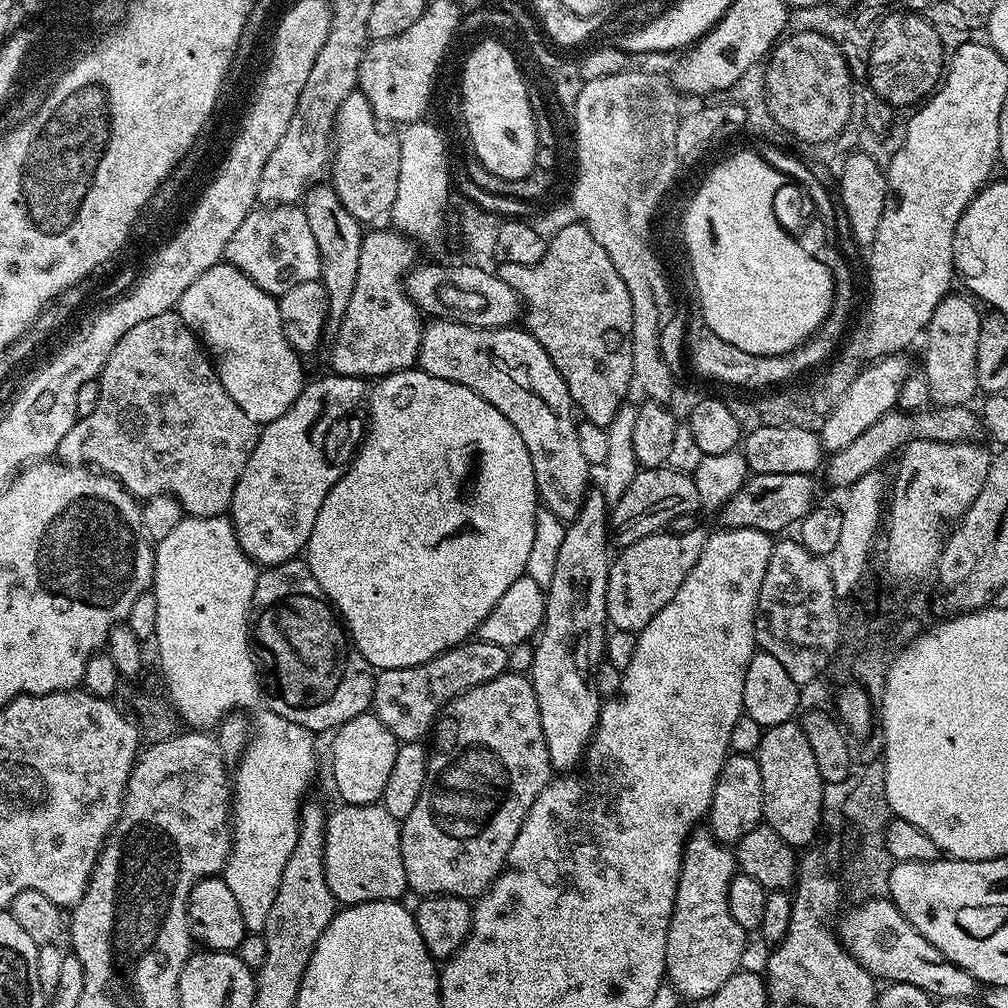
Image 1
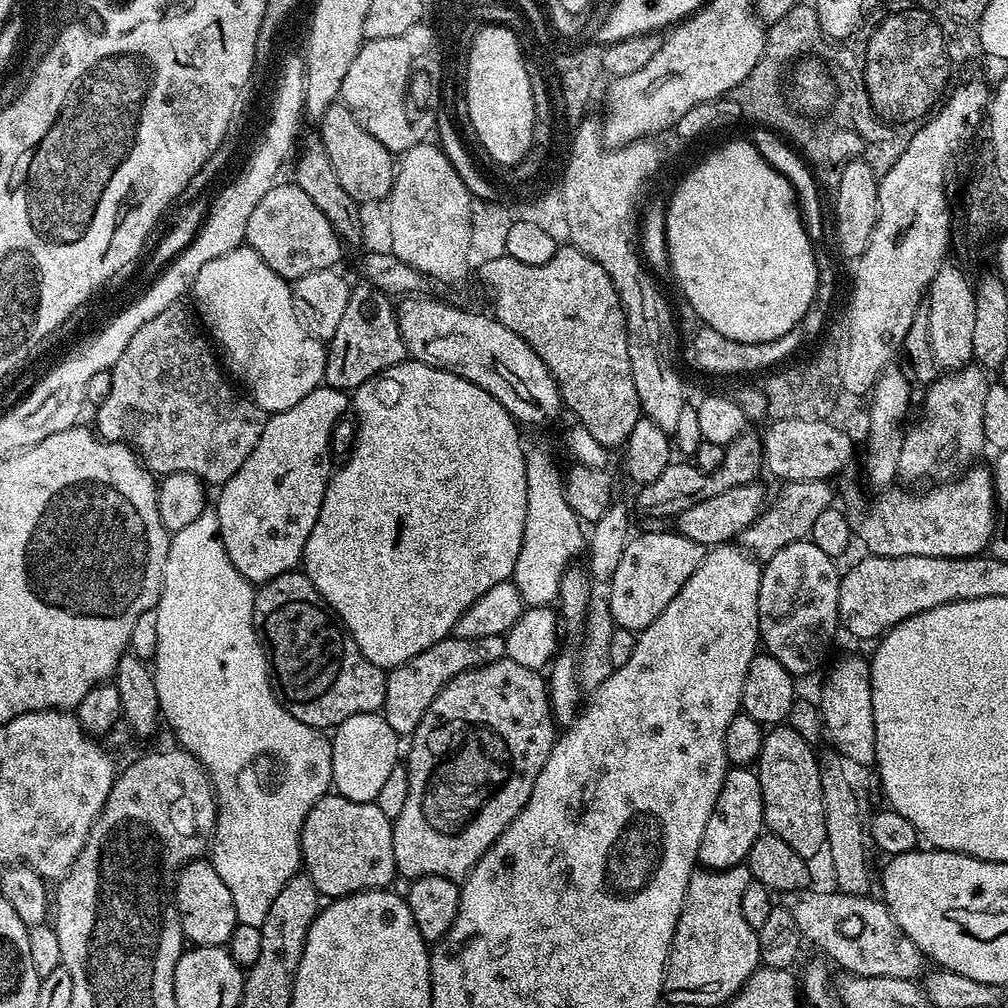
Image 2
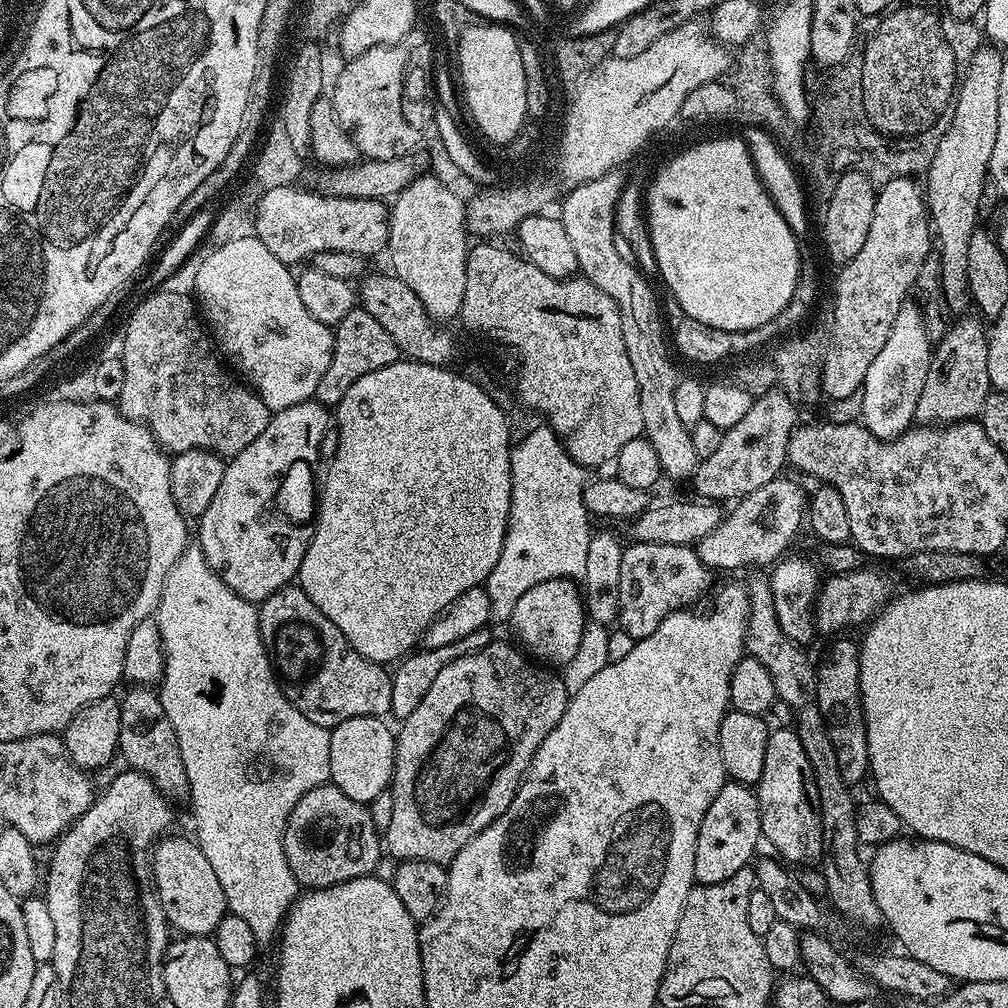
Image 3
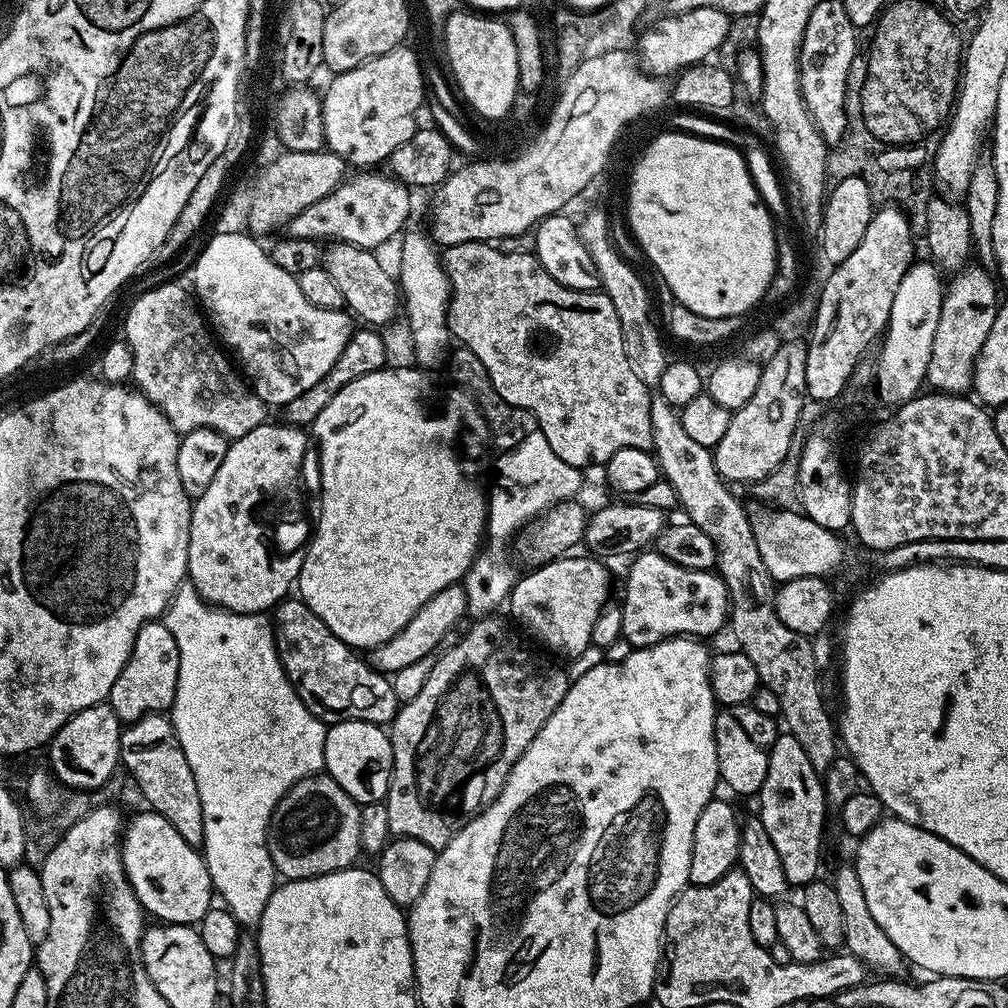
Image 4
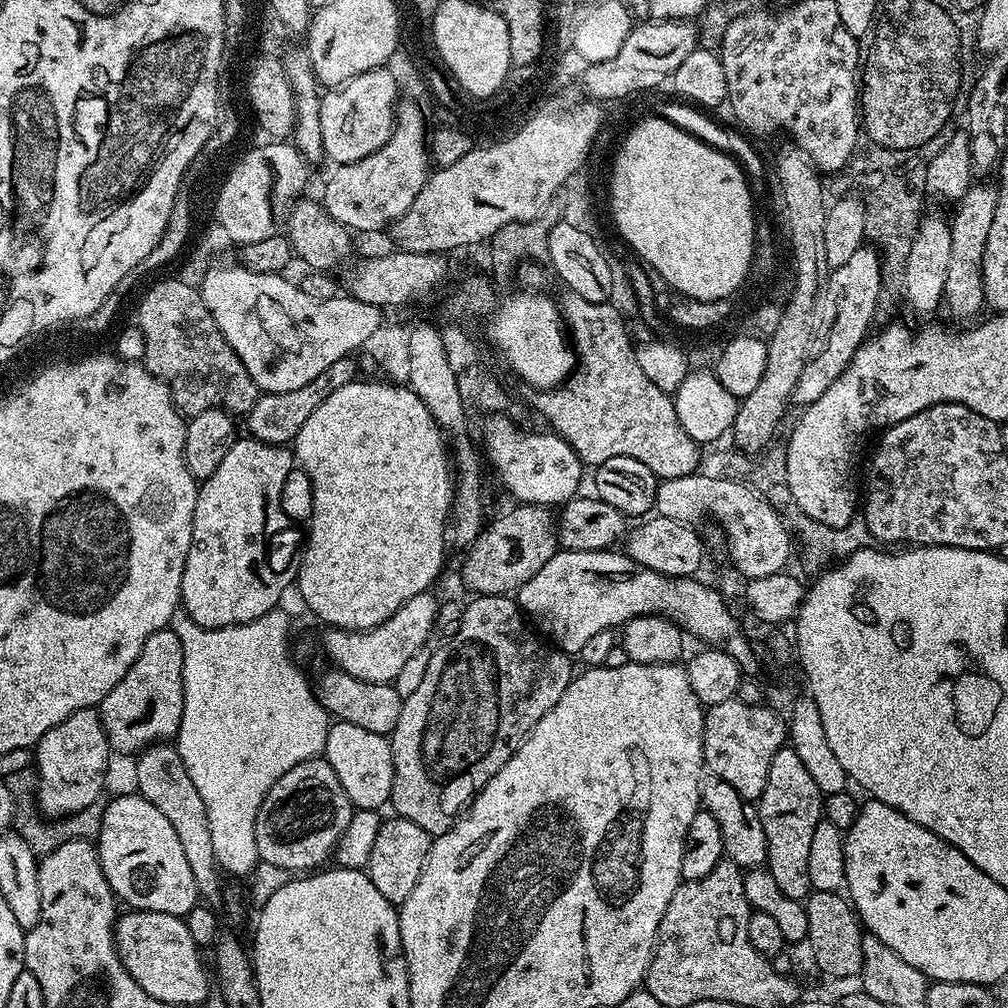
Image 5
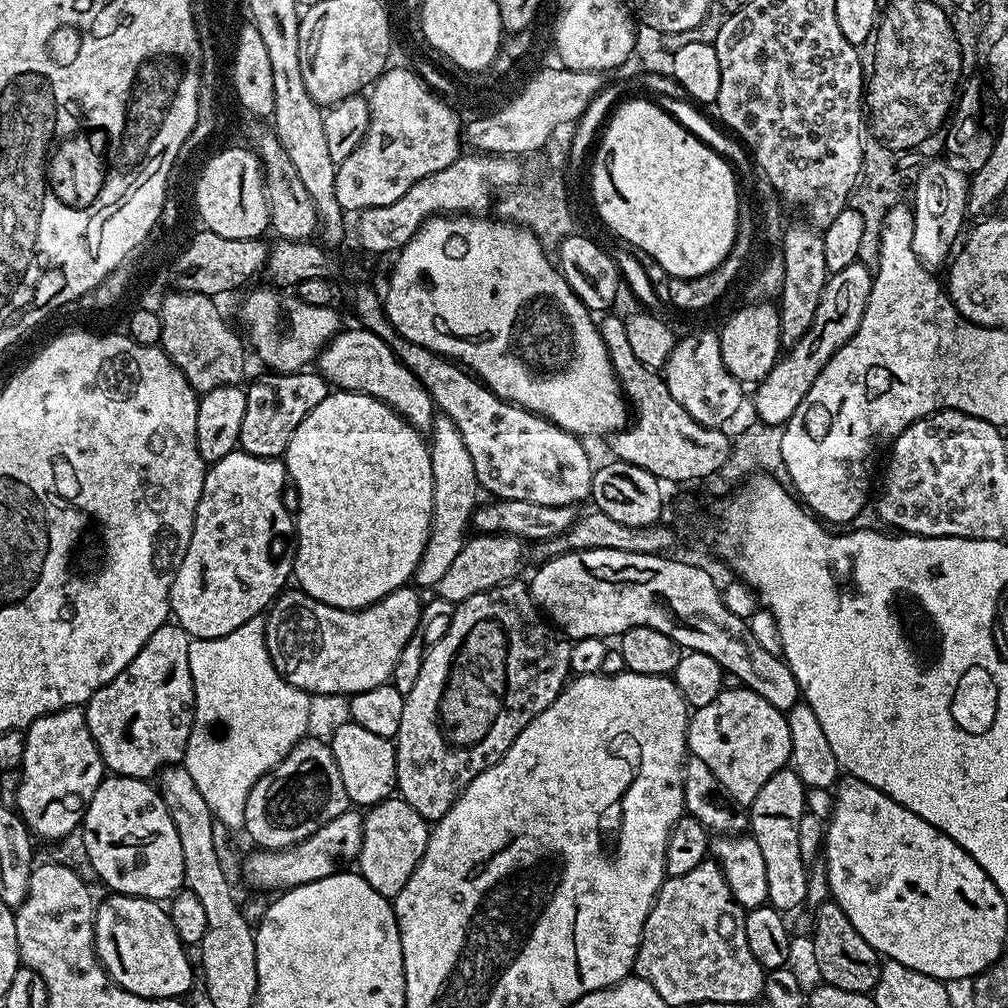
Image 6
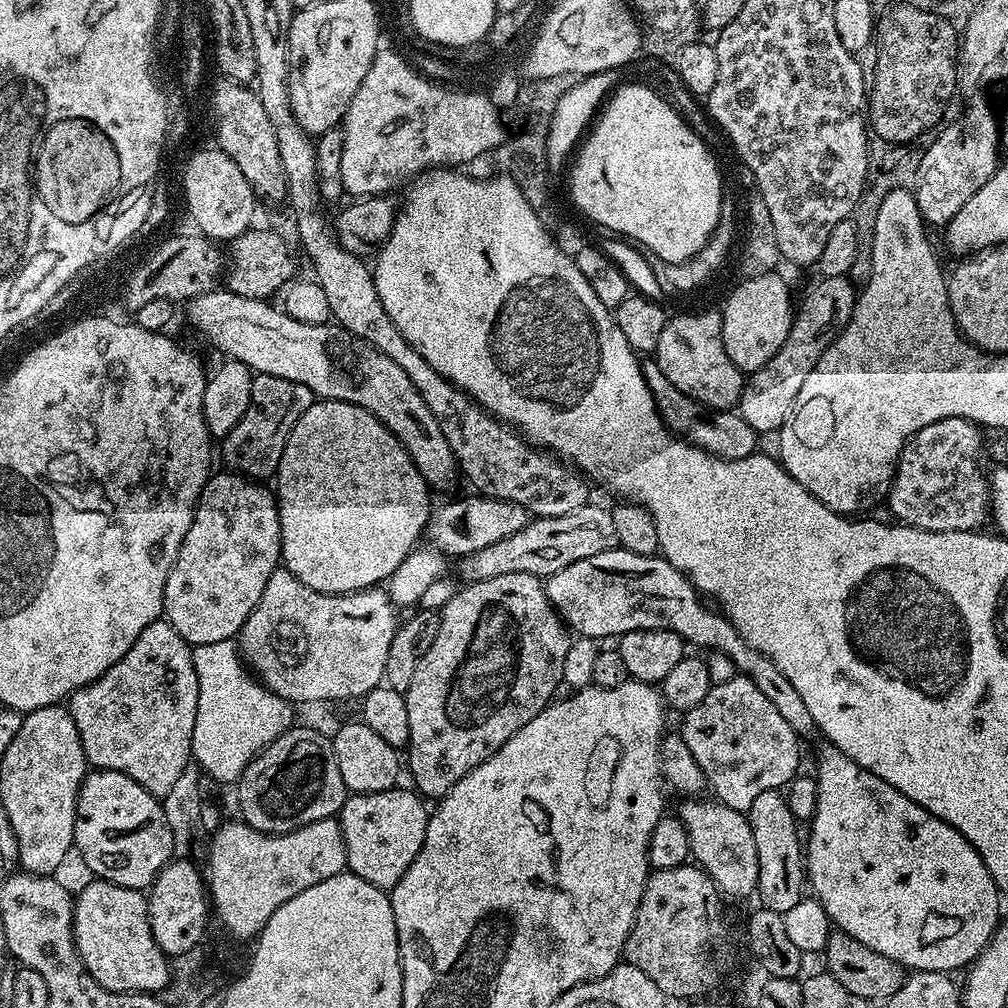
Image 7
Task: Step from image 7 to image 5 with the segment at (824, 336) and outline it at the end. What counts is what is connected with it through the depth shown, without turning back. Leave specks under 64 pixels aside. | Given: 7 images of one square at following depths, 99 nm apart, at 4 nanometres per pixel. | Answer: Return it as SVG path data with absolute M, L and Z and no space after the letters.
M865 246L860 248L842 266L831 269L831 273L835 274L836 276L836 288L844 288L844 308L840 308L840 320L836 320L836 328L832 328L832 340L822 340L822 350L824 350L824 353L822 353L821 356L813 355L811 359L809 359L808 365L802 370L802 375L800 375L798 378L798 382L792 391L791 403L793 405L800 404L799 406L807 406L809 404L813 404L814 402L818 402L818 398L822 398L822 394L826 394L826 390L830 390L830 386L840 377L842 370L846 370L846 366L854 358L854 354L860 349L860 345L868 339L870 335L870 329L868 329L868 327L871 326L872 319L874 319L876 316L876 307L878 307L880 304L880 284L883 285L885 283L885 278L882 271L882 256L875 247Z

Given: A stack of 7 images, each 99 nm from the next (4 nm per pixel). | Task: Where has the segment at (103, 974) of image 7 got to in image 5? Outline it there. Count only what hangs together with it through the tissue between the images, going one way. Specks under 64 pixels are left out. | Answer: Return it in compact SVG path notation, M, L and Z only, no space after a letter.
M128 910L116 921L116 949L122 966L158 1002L203 1005L210 995L208 976L204 973L204 964L200 961L201 949L197 948L194 938L190 938L187 923L181 917L157 912Z

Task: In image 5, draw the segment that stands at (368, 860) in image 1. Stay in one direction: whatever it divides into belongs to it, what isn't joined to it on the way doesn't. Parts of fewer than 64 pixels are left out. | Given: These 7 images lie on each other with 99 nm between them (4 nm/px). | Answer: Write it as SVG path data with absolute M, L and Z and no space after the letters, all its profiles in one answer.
M323 758L307 760L294 770L286 770L274 786L262 798L262 806L258 806L256 819L256 855L261 861L273 864L276 868L285 868L288 874L308 874L319 869L335 853L336 843L342 838L346 826L350 826L350 818L354 809L346 790L342 790L342 782L338 782L338 774Z

